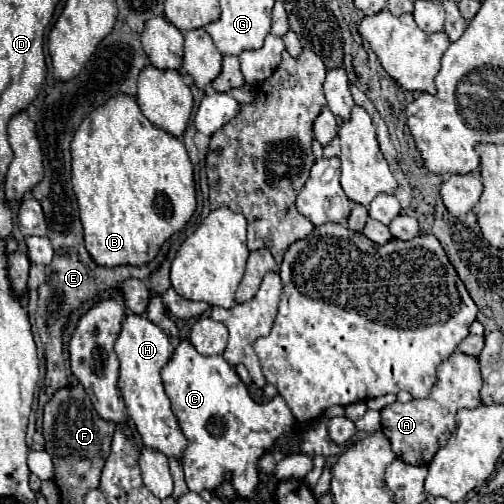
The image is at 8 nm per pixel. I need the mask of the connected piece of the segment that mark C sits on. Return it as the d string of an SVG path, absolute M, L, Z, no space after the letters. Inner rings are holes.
M180 341L172 359L162 369L162 381L164 381L166 395L172 403L172 411L182 427L182 433L188 439L188 447L182 459L188 489L196 493L202 493L204 489L216 491L224 481L230 481L240 499L252 499L258 487L258 467L256 467L258 459L266 453L266 447L272 447L274 441L288 431L290 423L296 423L286 401L280 395L276 395L268 403L262 405L256 403L250 397L246 385L240 381L238 373L224 361L222 355L204 357L196 353L190 341Z

